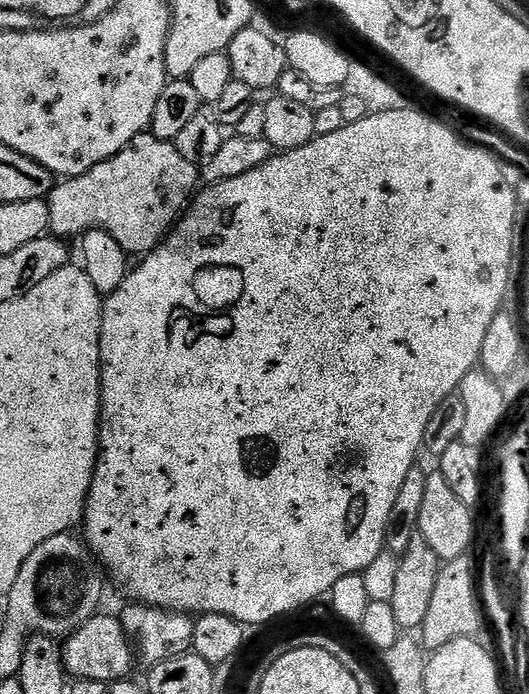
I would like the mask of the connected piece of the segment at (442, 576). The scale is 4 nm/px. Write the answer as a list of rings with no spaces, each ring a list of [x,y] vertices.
[[[465,554],[457,560],[447,561],[438,574],[438,582],[434,585],[434,599],[430,602],[426,622],[422,622],[418,629],[419,639],[429,653],[434,653],[455,640],[475,637],[476,631],[485,627],[486,617],[478,591],[478,572],[475,567],[472,569],[470,557],[471,555]]]

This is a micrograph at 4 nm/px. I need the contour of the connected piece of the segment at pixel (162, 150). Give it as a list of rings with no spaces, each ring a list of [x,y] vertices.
[[[146,131],[135,136],[125,148],[118,150],[118,154],[106,158],[106,162],[98,162],[98,166],[86,170],[86,174],[61,179],[46,198],[50,210],[48,227],[51,235],[61,238],[68,238],[68,235],[76,238],[92,228],[101,228],[106,230],[106,234],[110,234],[110,238],[114,238],[114,242],[118,242],[118,246],[122,246],[125,252],[147,254],[157,248],[189,207],[197,191],[196,180],[198,184],[197,165],[186,162],[186,158],[178,154],[173,141],[163,140],[152,135],[151,131]]]

